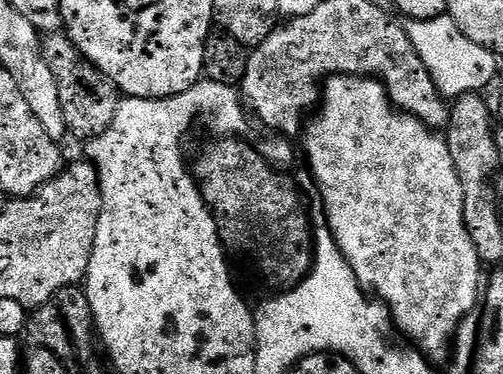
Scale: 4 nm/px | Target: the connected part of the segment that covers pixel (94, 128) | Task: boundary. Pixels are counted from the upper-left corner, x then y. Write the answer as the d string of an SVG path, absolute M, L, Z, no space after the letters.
M59 32L47 34L42 38L42 55L44 64L48 64L48 72L56 79L56 88L60 88L60 108L64 108L64 124L71 135L89 140L99 138L112 124L116 116L116 108L120 101L120 92L100 72L86 61L86 57L76 48L69 34Z

